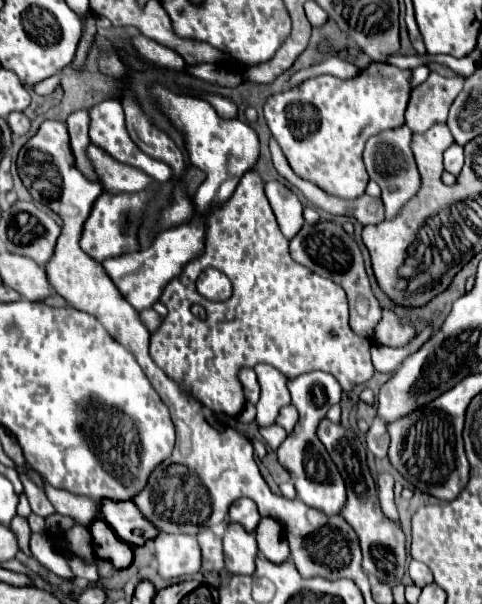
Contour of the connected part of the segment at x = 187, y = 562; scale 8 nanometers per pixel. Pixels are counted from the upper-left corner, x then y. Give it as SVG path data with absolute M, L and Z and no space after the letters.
M158 534L154 538L158 574L162 578L194 576L200 570L200 546L188 534Z

